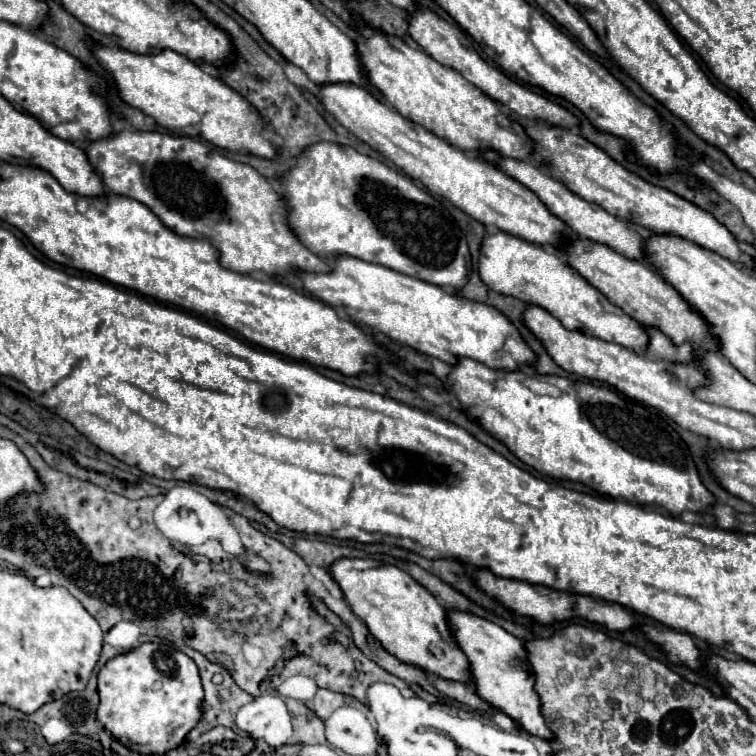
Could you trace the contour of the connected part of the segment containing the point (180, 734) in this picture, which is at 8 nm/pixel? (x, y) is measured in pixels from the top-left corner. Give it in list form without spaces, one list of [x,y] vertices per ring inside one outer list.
[[[142,643],[140,647],[110,659],[98,673],[98,695],[100,695],[100,705],[96,711],[98,721],[120,743],[143,755],[162,755],[170,749],[180,747],[190,729],[196,727],[196,723],[202,717],[204,689],[198,675],[198,667],[188,655],[176,651],[166,643]]]

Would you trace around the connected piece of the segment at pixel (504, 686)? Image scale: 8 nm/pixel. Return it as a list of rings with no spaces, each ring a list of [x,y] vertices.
[[[446,609],[446,621],[452,631],[452,637],[468,659],[474,693],[482,701],[506,713],[512,721],[518,723],[518,727],[524,727],[528,733],[542,739],[552,739],[552,731],[544,725],[544,717],[540,713],[540,697],[536,697],[534,691],[532,671],[526,669],[528,665],[524,643],[504,631],[500,625],[460,609]]]

